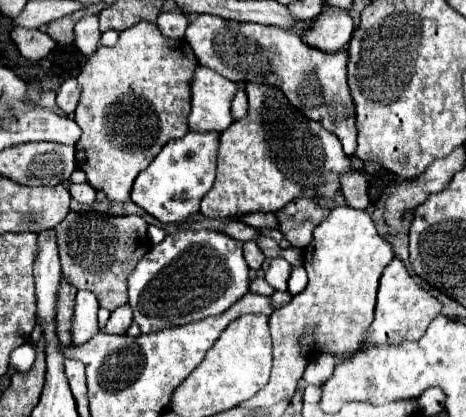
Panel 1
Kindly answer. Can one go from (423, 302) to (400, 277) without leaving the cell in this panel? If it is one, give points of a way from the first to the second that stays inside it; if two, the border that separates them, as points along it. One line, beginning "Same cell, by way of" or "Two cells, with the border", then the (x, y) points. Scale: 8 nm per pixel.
Same cell, by way of (412, 289)

